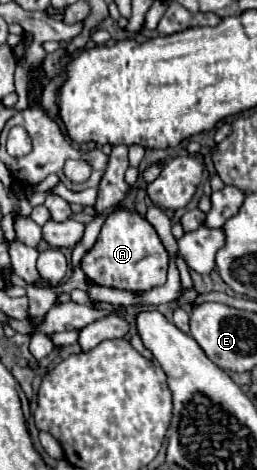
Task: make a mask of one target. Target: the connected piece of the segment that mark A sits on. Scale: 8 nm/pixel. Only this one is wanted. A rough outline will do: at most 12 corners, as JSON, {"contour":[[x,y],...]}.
{"contour":[[137,214],[107,218],[81,260],[101,286],[151,290],[169,254]]}

